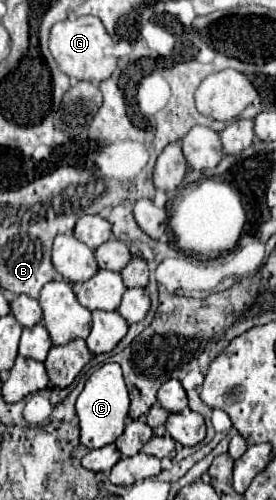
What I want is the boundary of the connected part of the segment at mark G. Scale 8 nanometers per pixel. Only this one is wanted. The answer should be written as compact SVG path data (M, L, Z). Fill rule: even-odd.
M69 17L57 23L51 29L51 37L49 37L49 49L59 69L73 79L93 81L93 83L109 79L111 73L115 71L117 57L113 55L113 45L115 43L99 17Z

